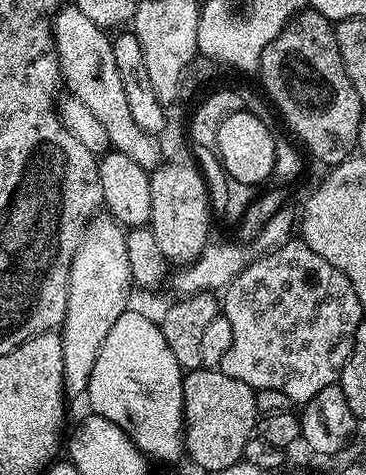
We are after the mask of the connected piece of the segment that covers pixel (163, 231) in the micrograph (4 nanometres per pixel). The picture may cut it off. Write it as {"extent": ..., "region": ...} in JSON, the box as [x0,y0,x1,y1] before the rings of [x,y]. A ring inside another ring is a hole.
{"extent":[149,162,211,265],"region":[[[160,162],[150,172],[149,193],[153,197],[150,228],[168,264],[190,265],[209,246],[211,235],[211,195],[203,175],[191,163]]]}

